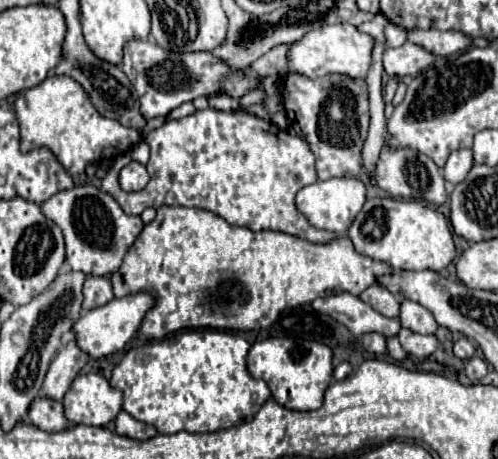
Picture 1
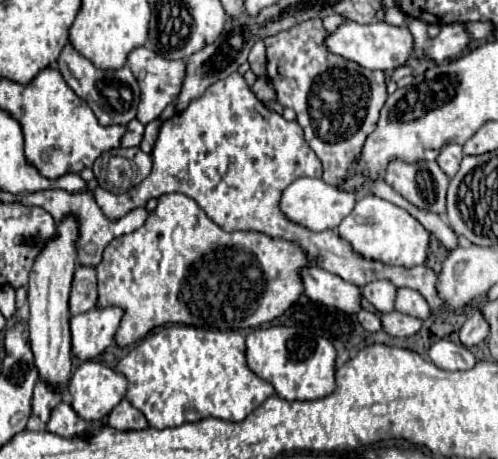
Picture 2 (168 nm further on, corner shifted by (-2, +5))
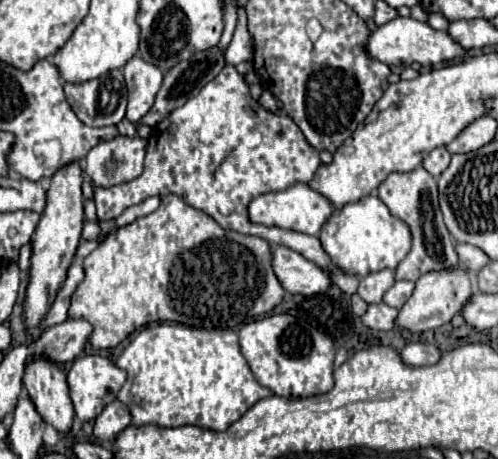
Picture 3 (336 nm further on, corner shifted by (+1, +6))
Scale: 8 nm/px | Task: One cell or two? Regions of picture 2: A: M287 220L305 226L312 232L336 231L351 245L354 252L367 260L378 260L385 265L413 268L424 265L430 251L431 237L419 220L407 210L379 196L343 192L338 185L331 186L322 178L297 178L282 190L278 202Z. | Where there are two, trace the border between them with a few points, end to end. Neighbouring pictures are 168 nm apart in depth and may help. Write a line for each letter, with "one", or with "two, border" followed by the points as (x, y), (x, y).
A: two, border (357, 197), (352, 209), (336, 226), (336, 230)

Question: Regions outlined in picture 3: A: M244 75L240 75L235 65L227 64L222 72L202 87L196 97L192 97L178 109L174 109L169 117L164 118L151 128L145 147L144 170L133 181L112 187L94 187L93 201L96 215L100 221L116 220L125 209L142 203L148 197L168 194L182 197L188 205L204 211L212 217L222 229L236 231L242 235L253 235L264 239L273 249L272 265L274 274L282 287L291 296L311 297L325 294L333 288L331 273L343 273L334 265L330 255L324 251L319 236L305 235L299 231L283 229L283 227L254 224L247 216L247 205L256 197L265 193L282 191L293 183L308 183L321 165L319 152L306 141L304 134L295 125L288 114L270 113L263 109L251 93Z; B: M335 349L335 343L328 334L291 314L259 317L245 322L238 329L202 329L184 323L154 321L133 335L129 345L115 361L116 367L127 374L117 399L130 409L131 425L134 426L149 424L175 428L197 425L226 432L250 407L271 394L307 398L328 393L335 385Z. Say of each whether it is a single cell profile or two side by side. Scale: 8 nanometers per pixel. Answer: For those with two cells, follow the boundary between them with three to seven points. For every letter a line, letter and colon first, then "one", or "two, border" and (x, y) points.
A: two, border (273, 249), (277, 245), (287, 246), (328, 272)
B: two, border (238, 329), (238, 344), (241, 355), (253, 376), (272, 393)

